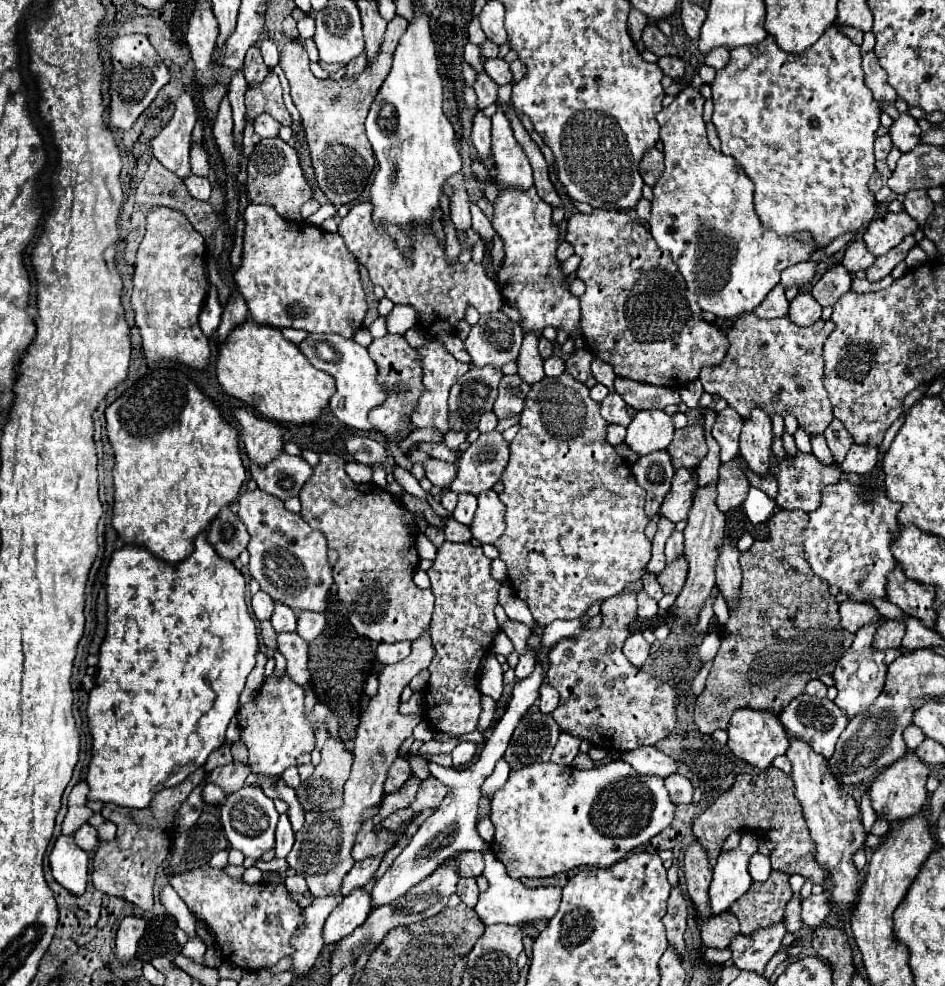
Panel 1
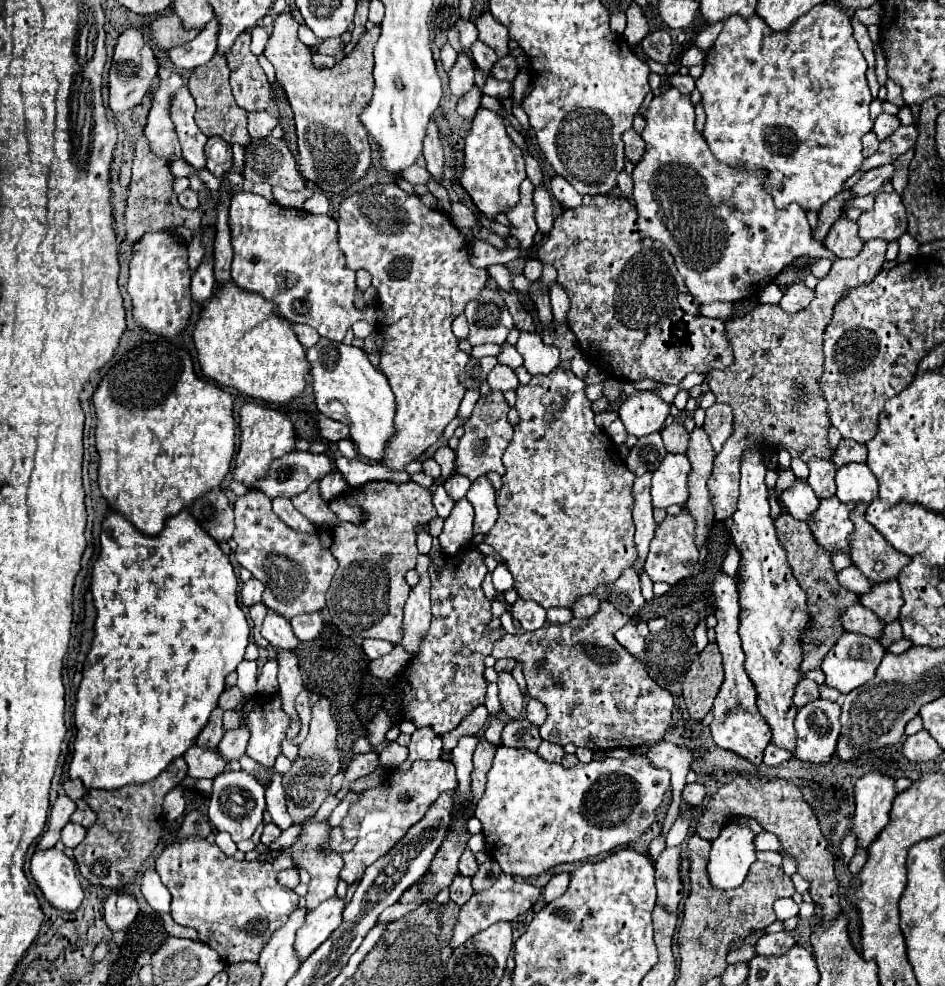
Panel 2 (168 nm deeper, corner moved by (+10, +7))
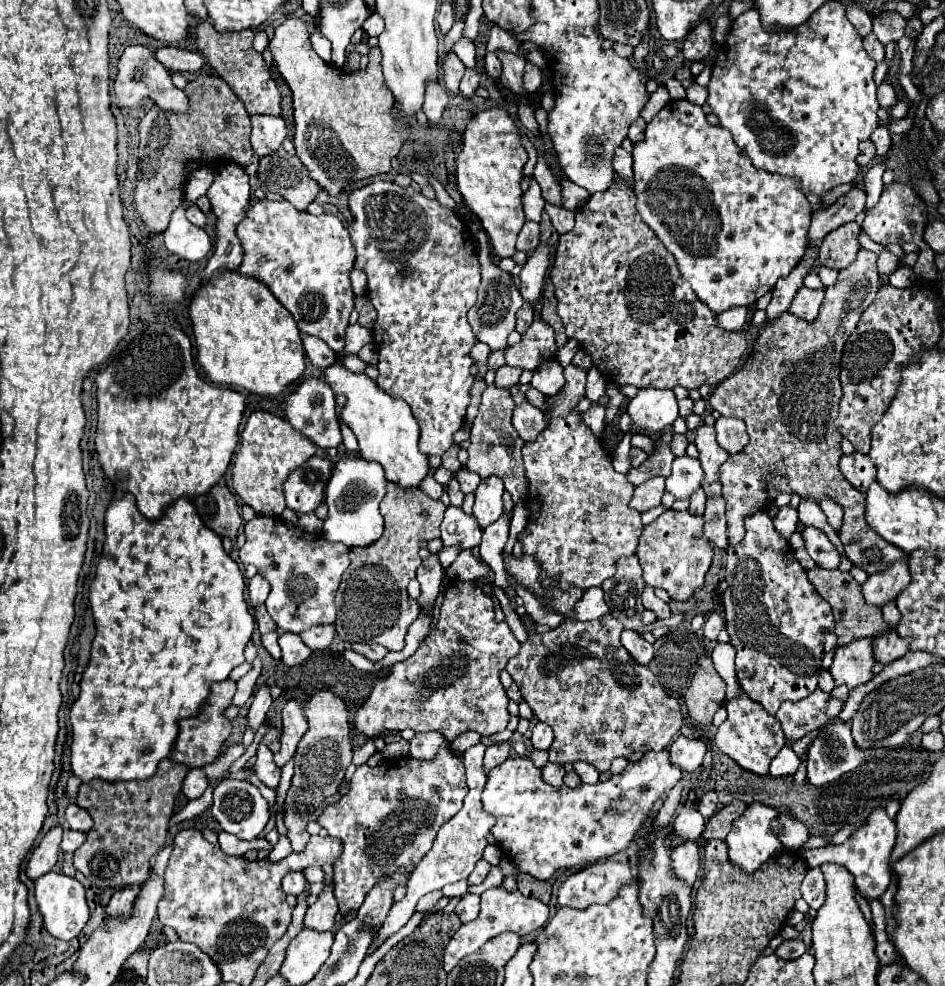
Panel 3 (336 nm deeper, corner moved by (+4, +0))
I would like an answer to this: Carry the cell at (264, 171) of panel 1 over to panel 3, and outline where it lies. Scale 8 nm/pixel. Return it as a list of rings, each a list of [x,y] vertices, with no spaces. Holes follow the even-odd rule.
[[[278,149],[260,159],[258,179],[264,189],[282,195],[296,209],[306,211],[306,207],[316,199],[320,187],[308,177],[296,155]]]

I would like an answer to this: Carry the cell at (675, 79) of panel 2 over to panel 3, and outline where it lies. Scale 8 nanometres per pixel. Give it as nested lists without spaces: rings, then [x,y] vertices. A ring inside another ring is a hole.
[[[692,83],[688,89],[686,89],[686,99],[694,105],[704,105],[706,103],[706,97],[708,97],[708,91],[706,87],[700,87],[696,83]]]

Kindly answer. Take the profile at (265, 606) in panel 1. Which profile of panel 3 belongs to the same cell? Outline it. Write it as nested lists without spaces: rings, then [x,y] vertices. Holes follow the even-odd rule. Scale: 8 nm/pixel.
[[[254,575],[250,581],[248,581],[248,595],[250,595],[250,605],[256,607],[256,605],[262,605],[266,601],[270,593],[270,583],[260,577],[260,575]]]

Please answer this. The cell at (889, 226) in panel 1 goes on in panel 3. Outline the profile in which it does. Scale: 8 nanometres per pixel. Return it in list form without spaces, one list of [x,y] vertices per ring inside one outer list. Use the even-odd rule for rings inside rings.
[[[894,181],[892,185],[884,187],[882,195],[880,195],[880,201],[874,205],[874,209],[870,209],[866,213],[866,219],[862,223],[862,229],[866,231],[866,235],[880,243],[880,245],[890,245],[890,243],[906,243],[906,241],[912,241],[912,235],[914,235],[914,228],[917,230],[923,230],[928,220],[928,212],[926,205],[922,201],[918,201],[918,197],[914,195],[912,187],[908,183],[900,183],[900,181]]]

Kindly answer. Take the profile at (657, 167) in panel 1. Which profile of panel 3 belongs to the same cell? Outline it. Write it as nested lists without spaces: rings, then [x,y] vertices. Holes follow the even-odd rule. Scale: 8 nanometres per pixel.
[[[636,119],[632,125],[630,125],[630,131],[628,131],[628,139],[636,145],[640,141],[644,141],[644,127],[646,123],[642,119]]]

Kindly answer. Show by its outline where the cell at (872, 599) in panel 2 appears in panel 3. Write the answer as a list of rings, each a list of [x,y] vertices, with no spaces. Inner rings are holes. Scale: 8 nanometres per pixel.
[[[896,563],[890,571],[882,571],[882,575],[870,575],[868,581],[862,585],[862,595],[866,603],[874,607],[884,607],[894,601],[902,589],[910,583],[908,563]]]

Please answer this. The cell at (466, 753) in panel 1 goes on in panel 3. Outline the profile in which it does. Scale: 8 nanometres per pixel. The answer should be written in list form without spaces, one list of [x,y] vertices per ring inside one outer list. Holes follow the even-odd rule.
[[[478,743],[470,749],[464,751],[462,759],[464,759],[464,767],[466,767],[466,779],[468,779],[468,795],[464,799],[464,807],[450,819],[446,821],[444,827],[440,827],[438,831],[438,837],[434,841],[434,847],[424,855],[424,859],[418,863],[418,867],[414,869],[414,873],[410,875],[408,879],[408,891],[406,891],[406,897],[398,903],[394,903],[394,907],[390,909],[382,929],[378,931],[378,935],[374,937],[374,943],[382,943],[386,941],[390,935],[398,933],[406,921],[414,915],[414,907],[418,903],[418,899],[430,891],[436,891],[436,889],[442,889],[444,885],[448,883],[454,883],[454,881],[460,881],[460,879],[466,879],[472,871],[474,871],[474,865],[476,861],[482,857],[482,851],[486,847],[486,835],[490,831],[490,823],[494,819],[490,819],[484,809],[482,809],[482,791],[484,791],[484,785],[486,785],[486,775],[482,771],[482,759],[484,759],[484,751],[486,751],[486,745],[484,743]]]

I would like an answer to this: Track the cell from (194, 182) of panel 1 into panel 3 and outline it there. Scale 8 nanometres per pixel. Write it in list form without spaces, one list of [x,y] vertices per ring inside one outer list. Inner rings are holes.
[[[190,205],[190,207],[186,209],[186,217],[190,219],[190,223],[194,223],[194,225],[198,225],[198,227],[204,227],[204,225],[206,225],[206,215],[200,211],[198,205]]]

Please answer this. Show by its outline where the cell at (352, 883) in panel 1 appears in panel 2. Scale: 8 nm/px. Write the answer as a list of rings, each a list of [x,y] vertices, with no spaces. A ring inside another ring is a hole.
[[[438,758],[432,762],[414,762],[410,770],[390,770],[384,778],[384,782],[376,788],[362,790],[358,794],[358,800],[350,804],[346,818],[342,820],[344,836],[356,838],[356,844],[350,852],[344,852],[344,868],[340,872],[340,878],[346,884],[354,884],[362,880],[366,866],[376,862],[380,856],[384,856],[400,838],[404,838],[404,832],[412,828],[412,824],[420,822],[424,818],[424,812],[436,802],[436,796],[444,792],[454,792],[458,788],[454,764],[446,758]]]

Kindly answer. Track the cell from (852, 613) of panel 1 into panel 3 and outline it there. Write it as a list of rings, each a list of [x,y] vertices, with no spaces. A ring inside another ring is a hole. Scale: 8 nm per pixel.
[[[888,629],[888,631],[884,631],[884,633],[876,635],[876,637],[872,637],[870,641],[872,641],[872,645],[874,645],[874,657],[876,657],[876,661],[880,661],[880,663],[884,663],[884,665],[892,663],[894,659],[902,657],[902,655],[908,651],[906,639],[902,639],[902,637],[900,637],[896,631],[892,631],[892,629]]]

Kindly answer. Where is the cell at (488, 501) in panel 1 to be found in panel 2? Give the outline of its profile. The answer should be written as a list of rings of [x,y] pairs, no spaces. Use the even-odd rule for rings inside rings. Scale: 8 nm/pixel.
[[[480,476],[472,482],[466,498],[474,506],[474,534],[488,534],[490,528],[498,520],[498,508],[496,508],[496,492],[494,486],[486,476]]]

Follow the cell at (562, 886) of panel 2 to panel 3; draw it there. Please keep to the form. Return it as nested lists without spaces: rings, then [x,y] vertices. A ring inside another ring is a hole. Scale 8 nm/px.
[[[600,861],[594,867],[586,867],[582,871],[578,871],[576,875],[570,875],[558,889],[558,905],[562,907],[574,907],[574,909],[582,909],[582,907],[590,907],[594,903],[608,903],[610,899],[614,899],[614,895],[618,895],[618,889],[632,881],[632,871],[628,865],[624,863],[616,863],[616,861]]]

